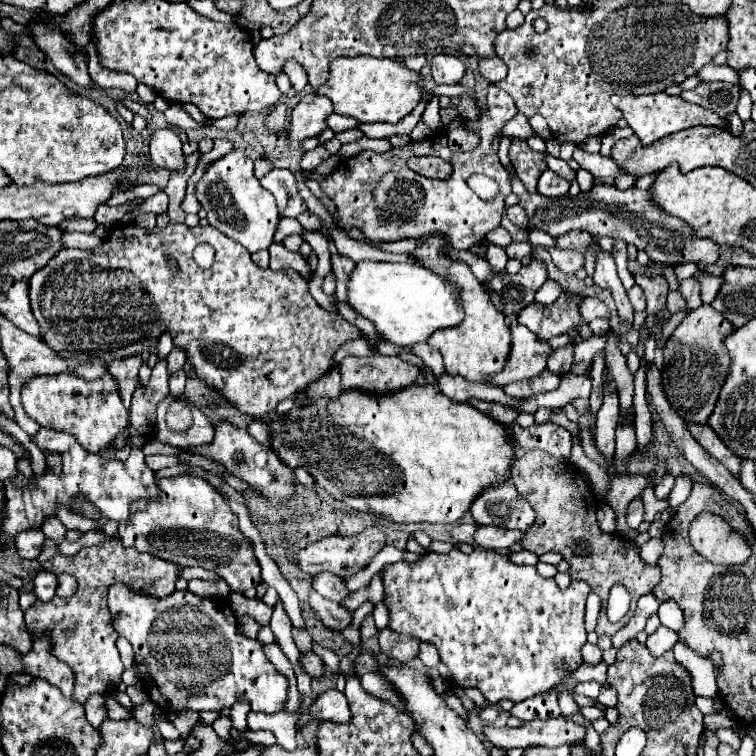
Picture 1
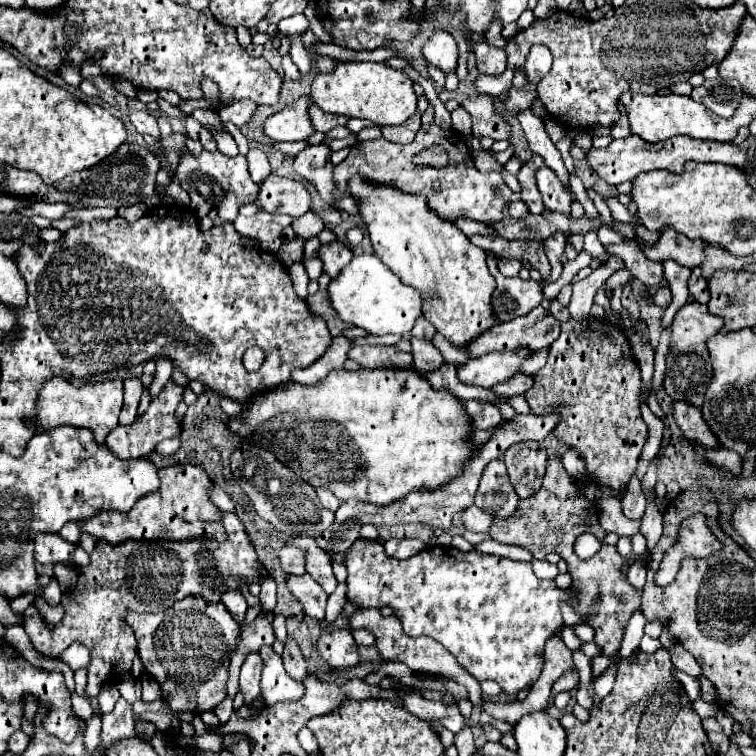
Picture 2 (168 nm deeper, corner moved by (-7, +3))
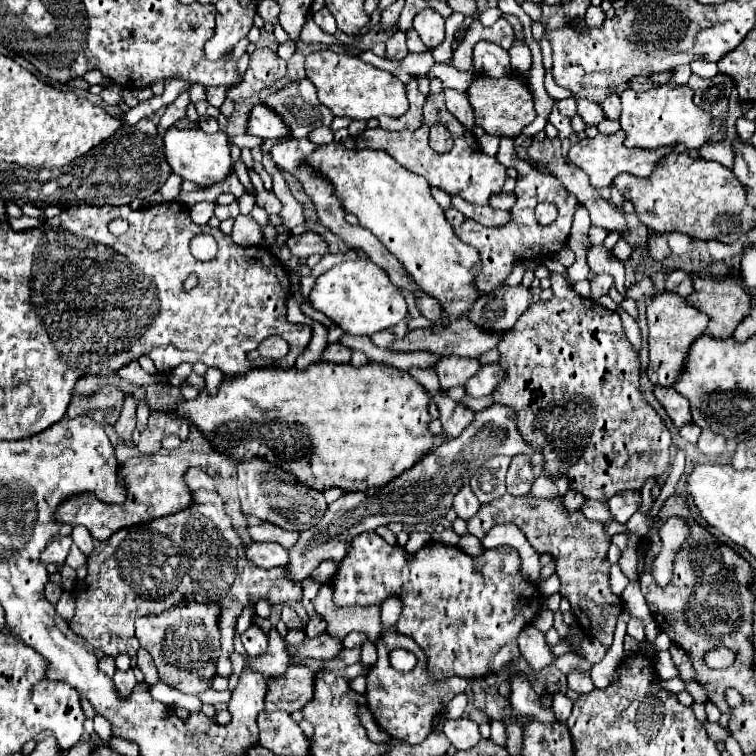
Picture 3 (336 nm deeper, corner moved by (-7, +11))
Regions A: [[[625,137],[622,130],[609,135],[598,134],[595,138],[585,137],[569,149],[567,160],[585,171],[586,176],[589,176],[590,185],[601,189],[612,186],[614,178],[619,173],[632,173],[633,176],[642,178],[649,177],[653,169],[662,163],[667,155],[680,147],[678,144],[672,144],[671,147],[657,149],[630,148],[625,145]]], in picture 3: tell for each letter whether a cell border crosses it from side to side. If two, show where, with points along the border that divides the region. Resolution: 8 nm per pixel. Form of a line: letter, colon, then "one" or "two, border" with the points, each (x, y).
A: one

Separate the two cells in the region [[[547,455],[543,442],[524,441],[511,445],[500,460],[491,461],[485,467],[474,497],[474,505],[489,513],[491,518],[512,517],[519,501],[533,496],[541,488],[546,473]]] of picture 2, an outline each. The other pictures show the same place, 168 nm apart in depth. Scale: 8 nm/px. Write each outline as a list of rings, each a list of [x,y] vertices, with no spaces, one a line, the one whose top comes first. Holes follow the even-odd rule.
[[[538,441],[514,443],[505,451],[501,460],[505,462],[513,490],[520,500],[533,496],[541,488],[547,455],[543,442]]]
[[[491,461],[483,471],[474,497],[474,505],[485,510],[491,518],[512,517],[520,499],[513,490],[505,462]]]

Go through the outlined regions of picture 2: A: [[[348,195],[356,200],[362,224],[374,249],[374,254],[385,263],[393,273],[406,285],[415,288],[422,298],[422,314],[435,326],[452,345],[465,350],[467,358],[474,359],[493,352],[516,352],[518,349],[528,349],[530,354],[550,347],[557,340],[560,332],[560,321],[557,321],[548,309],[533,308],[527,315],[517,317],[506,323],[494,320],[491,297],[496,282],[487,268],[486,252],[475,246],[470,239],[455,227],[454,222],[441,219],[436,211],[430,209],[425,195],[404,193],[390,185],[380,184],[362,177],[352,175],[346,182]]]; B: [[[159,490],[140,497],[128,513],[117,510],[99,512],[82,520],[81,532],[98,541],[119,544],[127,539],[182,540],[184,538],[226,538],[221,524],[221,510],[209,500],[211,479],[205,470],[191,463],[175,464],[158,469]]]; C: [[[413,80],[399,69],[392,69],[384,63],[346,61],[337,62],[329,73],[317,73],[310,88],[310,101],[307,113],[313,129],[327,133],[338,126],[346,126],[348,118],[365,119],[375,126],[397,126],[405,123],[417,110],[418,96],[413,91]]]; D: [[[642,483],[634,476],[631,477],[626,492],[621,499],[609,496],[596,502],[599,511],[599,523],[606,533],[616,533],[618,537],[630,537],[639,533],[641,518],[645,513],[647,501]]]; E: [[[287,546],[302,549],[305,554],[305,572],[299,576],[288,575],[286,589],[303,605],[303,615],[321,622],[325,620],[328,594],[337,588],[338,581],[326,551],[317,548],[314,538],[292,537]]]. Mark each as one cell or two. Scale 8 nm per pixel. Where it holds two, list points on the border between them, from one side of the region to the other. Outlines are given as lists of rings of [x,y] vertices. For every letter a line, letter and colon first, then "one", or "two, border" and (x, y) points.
A: two, border (499, 323), (475, 336), (464, 347), (465, 349)
B: one
C: two, border (312, 102), (326, 112), (343, 115), (347, 118)
D: two, border (620, 500), (621, 511), (629, 518), (639, 520)
E: two, border (306, 573), (318, 583), (327, 594)

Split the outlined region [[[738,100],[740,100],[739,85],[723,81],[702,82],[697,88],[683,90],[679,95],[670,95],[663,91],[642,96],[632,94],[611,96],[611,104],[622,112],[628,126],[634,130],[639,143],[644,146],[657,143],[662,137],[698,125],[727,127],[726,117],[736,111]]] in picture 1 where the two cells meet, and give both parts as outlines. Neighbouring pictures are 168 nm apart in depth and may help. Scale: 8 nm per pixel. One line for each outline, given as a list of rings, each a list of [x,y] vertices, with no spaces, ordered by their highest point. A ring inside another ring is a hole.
[[[723,81],[702,82],[697,88],[683,90],[679,96],[686,102],[703,106],[726,118],[736,111],[740,100],[740,87]]]
[[[665,91],[653,94],[632,95],[613,94],[611,104],[615,109],[620,110],[628,126],[634,130],[639,143],[644,146],[657,143],[662,137],[673,135],[681,130],[698,127],[698,125],[727,127],[726,118],[718,116],[713,110],[686,102],[679,95],[670,95]]]

